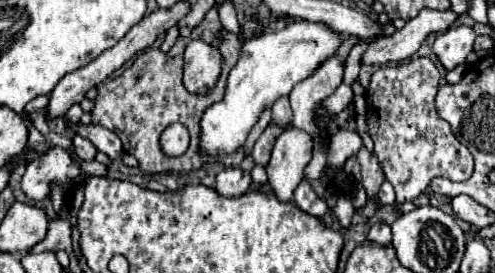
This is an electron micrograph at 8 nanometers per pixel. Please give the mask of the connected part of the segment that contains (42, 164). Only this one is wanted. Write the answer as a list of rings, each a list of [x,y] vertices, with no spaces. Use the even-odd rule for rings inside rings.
[[[54,147],[44,157],[36,157],[28,163],[22,177],[22,191],[26,197],[44,199],[50,195],[50,181],[68,187],[68,181],[78,173],[80,171],[74,167],[70,155],[62,147]]]

